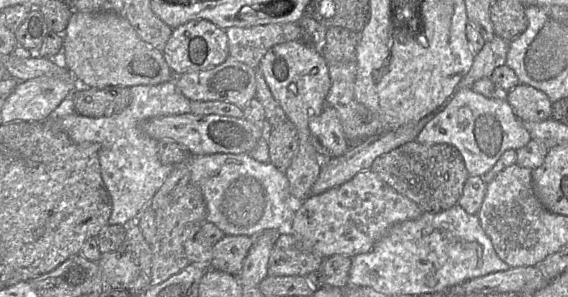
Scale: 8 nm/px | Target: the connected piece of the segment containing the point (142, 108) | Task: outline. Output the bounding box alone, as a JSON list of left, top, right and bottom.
[34,74,191,226]

